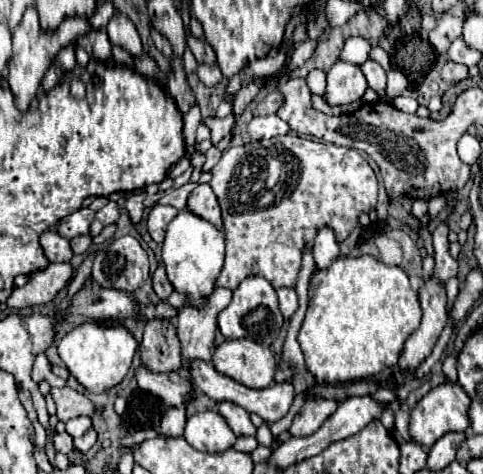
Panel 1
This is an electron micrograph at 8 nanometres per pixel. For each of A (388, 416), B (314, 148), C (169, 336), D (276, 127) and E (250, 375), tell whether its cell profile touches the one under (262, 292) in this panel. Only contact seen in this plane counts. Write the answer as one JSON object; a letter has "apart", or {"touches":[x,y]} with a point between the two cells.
{"A":"apart","B":{"touches":[258,276]},"C":"apart","D":"apart","E":{"touches":[250,340]}}

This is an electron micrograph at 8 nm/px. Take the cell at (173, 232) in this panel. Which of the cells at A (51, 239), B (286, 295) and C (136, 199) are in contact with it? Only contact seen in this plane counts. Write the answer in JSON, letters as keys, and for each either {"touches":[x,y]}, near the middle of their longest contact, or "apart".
{"A":"apart","B":"apart","C":"apart"}

